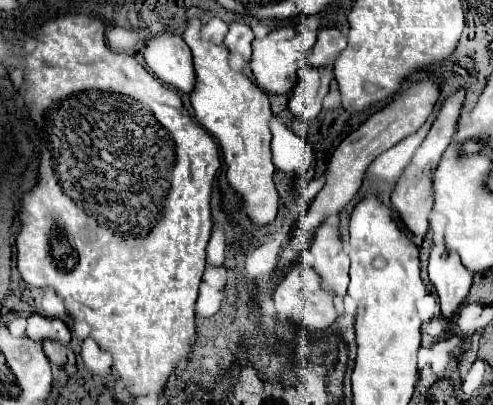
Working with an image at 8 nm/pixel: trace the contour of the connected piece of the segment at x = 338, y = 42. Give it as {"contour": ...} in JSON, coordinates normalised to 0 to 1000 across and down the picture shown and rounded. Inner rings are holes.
{"contour":[[[665,67],[645,81],[645,101],[633,116],[633,131],[625,141],[625,156],[633,165],[657,165],[665,156],[677,156],[686,131],[702,116],[702,91],[690,72]]]}

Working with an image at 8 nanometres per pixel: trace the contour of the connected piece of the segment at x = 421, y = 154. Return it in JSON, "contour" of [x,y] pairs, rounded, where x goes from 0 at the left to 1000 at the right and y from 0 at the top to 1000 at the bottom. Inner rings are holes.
{"contour":[[[929,220],[921,235],[913,235],[909,244],[901,244],[901,254],[892,259],[888,269],[888,284],[884,284],[884,299],[876,304],[864,343],[856,348],[856,358],[844,368],[832,407],[819,417],[815,437],[807,442],[807,457],[795,477],[795,506],[807,516],[819,556],[840,575],[840,580],[864,580],[868,570],[868,521],[872,521],[872,452],[876,452],[876,437],[880,437],[880,412],[888,412],[909,353],[917,348],[917,333],[925,328],[925,309],[929,309],[929,294],[933,294],[933,274],[937,274],[937,259],[941,259],[941,240],[945,240],[945,225],[941,220]]]}

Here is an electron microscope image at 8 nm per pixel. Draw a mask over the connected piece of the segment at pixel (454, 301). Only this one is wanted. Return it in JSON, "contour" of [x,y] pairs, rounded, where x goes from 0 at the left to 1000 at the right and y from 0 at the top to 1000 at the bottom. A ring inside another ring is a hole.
{"contour":[[[876,600],[868,640],[868,679],[892,728],[897,778],[913,783],[941,743],[957,709],[957,674],[945,669],[929,625],[905,620],[901,600]]]}

